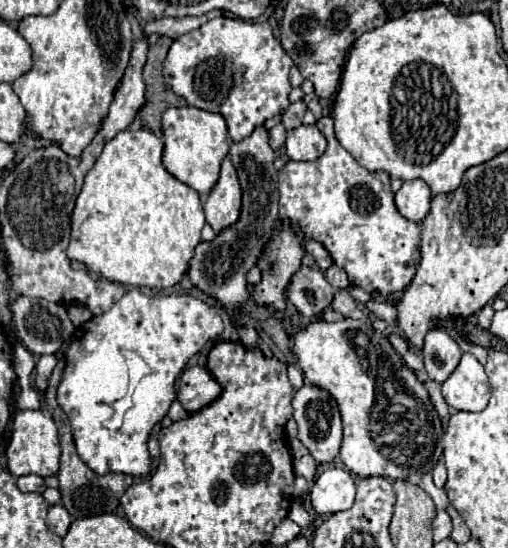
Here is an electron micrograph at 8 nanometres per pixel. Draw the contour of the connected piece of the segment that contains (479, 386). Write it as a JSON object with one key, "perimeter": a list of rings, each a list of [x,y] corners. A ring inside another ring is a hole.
{"perimeter":[[[464,353],[456,371],[442,383],[442,395],[456,411],[482,411],[490,399],[490,383],[482,363]]]}

